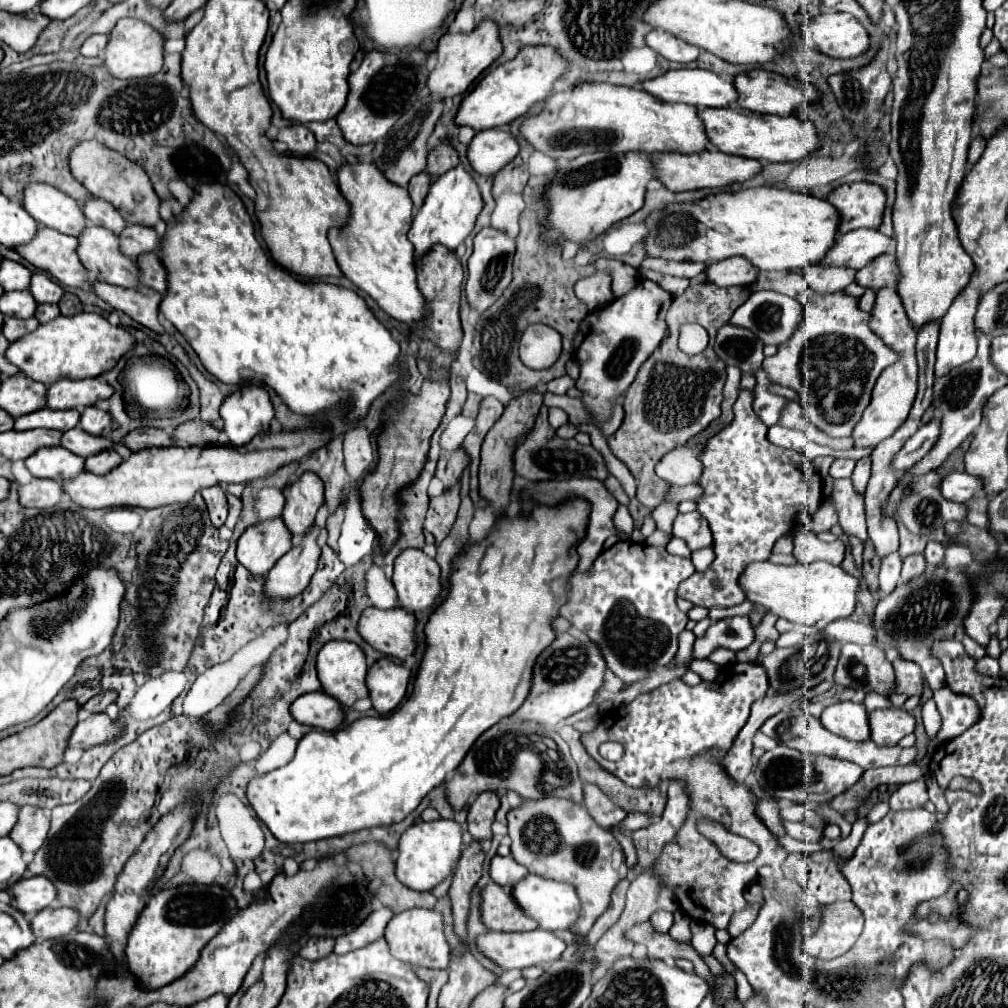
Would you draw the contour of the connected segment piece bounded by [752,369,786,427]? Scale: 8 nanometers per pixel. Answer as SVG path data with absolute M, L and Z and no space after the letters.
M764 369L756 371L756 387L754 387L754 411L756 415L764 421L764 425L772 427L778 423L780 419L780 411L782 407L786 405L786 399L776 395L776 393L770 393L770 385L772 381L768 379L768 373Z

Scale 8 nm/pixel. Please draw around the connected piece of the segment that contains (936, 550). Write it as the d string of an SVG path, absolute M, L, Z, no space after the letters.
M930 541L930 543L926 545L926 551L924 551L924 559L926 559L926 563L928 563L930 567L938 567L938 565L942 563L944 549L946 549L946 547L942 547L942 543L938 543L938 541Z

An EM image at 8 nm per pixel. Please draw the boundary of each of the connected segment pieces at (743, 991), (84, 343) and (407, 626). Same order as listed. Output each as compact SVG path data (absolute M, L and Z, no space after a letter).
M736 971L736 973L734 973L734 977L736 977L736 985L738 985L738 991L736 991L738 1001L742 1003L742 1007L746 1007L746 999L754 993L754 991L752 991L752 985L748 983L748 979L746 979L740 971Z
M78 313L72 317L58 315L50 323L38 325L36 331L16 339L6 349L6 359L14 363L20 373L44 383L46 387L58 379L98 377L110 371L116 361L134 345L134 337L124 327L110 325L98 313Z
M368 607L358 629L364 641L384 655L406 659L416 651L416 615L404 609Z

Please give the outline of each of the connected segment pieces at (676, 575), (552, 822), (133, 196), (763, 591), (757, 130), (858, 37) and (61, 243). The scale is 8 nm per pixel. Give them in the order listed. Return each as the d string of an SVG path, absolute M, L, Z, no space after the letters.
M618 541L616 545L600 553L590 571L578 573L570 579L568 601L561 607L559 614L598 645L606 667L616 677L620 677L624 685L632 685L636 681L646 679L656 667L668 665L674 659L678 651L678 635L688 623L688 615L676 605L676 591L678 585L692 573L694 565L690 559L674 557L664 547Z
M526 799L520 807L508 813L508 835L512 839L514 859L520 865L528 867L530 873L548 879L568 881L576 887L582 901L582 915L570 931L580 937L590 931L596 917L600 917L610 905L610 895L614 887L622 879L626 879L628 869L632 873L632 869L638 865L638 853L628 831L624 831L620 825L614 825L612 829L600 827L592 819L584 803L574 803L570 799Z
M98 141L80 143L70 153L72 175L98 199L112 203L128 223L154 227L162 221L160 217L160 197L156 195L148 175L142 167L128 161L124 155L100 145Z
M768 561L750 563L740 577L740 585L746 591L748 601L764 605L770 613L776 613L782 619L816 629L822 629L836 619L850 617L856 609L856 595L860 589L856 577L826 561L816 561L812 565L772 565Z
M740 105L722 107L722 109L704 109L700 111L710 143L728 155L740 155L748 159L760 159L768 163L798 163L808 153L820 149L820 133L810 121L802 121L796 115L762 115L742 109Z
M824 13L810 21L810 39L816 43L816 47L836 59L854 59L864 55L870 49L870 35L862 27L862 23L850 15L850 13Z
M44 227L34 241L16 247L16 251L38 269L50 273L60 285L92 291L88 269L76 255L76 241L76 237Z

